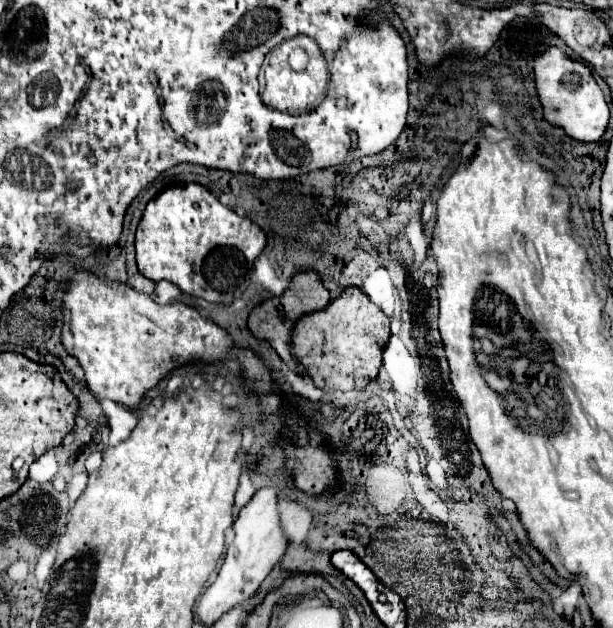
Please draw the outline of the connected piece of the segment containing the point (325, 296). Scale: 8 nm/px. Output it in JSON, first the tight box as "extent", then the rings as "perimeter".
{"extent":[249,270,329,376],"perimeter":[[[307,270],[307,272],[297,272],[293,278],[291,278],[291,284],[289,288],[281,294],[281,296],[275,296],[275,298],[269,298],[265,302],[261,302],[259,306],[255,306],[251,310],[251,316],[249,316],[249,326],[251,326],[251,332],[255,338],[261,338],[261,340],[267,340],[275,350],[277,354],[283,358],[283,362],[289,364],[291,370],[295,370],[297,374],[303,376],[303,368],[301,364],[293,358],[291,354],[291,330],[295,326],[295,322],[303,316],[303,314],[311,314],[315,310],[321,310],[329,304],[329,290],[323,286],[321,278],[317,272],[313,270]]]}

